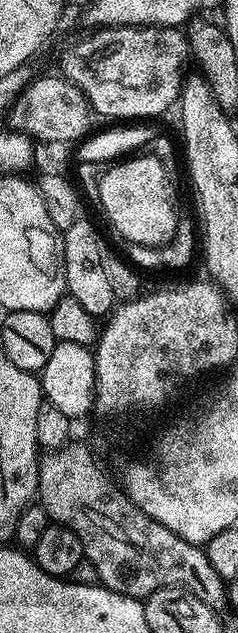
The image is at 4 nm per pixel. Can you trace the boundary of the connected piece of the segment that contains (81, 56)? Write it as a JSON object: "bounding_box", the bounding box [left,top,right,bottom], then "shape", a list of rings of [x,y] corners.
{"bounding_box":[60,27,190,121],"shape":[[[109,27],[99,28],[64,50],[60,57],[61,76],[76,86],[85,96],[91,110],[114,121],[144,121],[154,119],[177,104],[183,81],[184,67],[190,59],[188,38],[175,27]]]}

